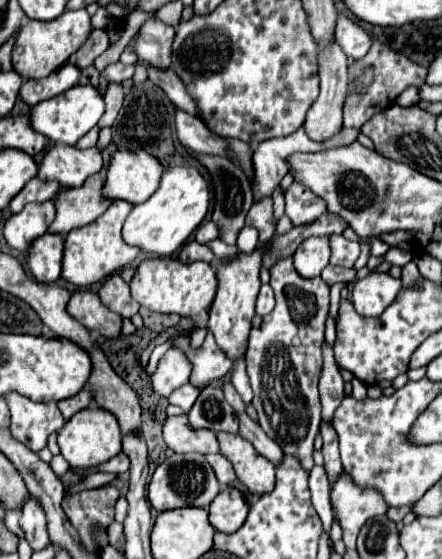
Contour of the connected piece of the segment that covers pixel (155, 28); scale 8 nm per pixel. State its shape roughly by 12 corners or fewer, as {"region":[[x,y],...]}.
{"region":[[148,18],[134,40],[138,60],[170,68],[174,28]]}

